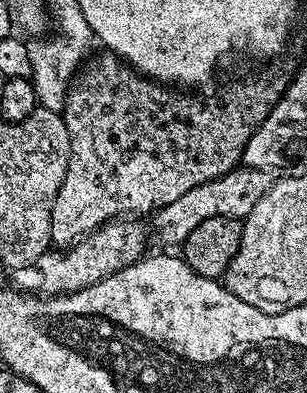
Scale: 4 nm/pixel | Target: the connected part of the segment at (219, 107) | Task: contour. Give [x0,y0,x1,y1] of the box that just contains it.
[51,53,287,249]

